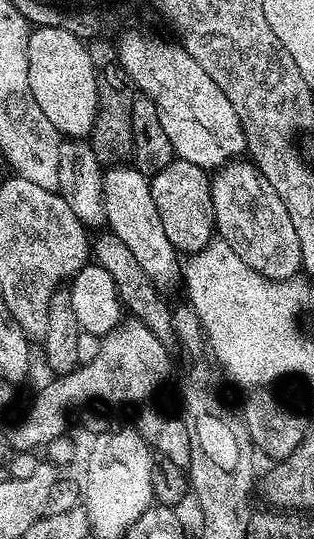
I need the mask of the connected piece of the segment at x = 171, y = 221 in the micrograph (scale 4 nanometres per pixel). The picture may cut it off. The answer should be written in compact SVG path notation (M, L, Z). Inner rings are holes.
M176 157L175 161L169 163L161 172L157 172L151 179L151 190L153 201L156 204L158 215L161 216L161 225L165 228L165 234L169 242L176 250L184 255L190 256L204 250L216 237L215 213L213 212L213 196L211 195L211 180L208 171L202 170L197 164L189 160Z

